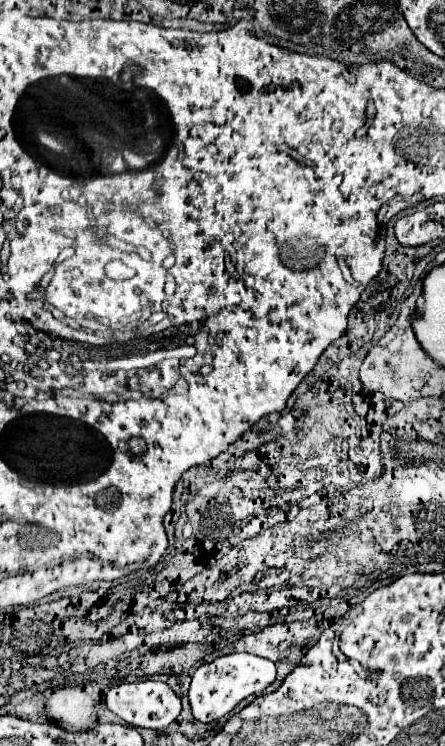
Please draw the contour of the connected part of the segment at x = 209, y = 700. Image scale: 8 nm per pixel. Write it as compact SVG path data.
M230 653L224 657L216 657L212 663L198 667L194 673L188 691L192 715L196 721L202 723L218 721L226 717L242 699L262 693L274 679L276 679L276 667L272 661L264 657L250 653Z

